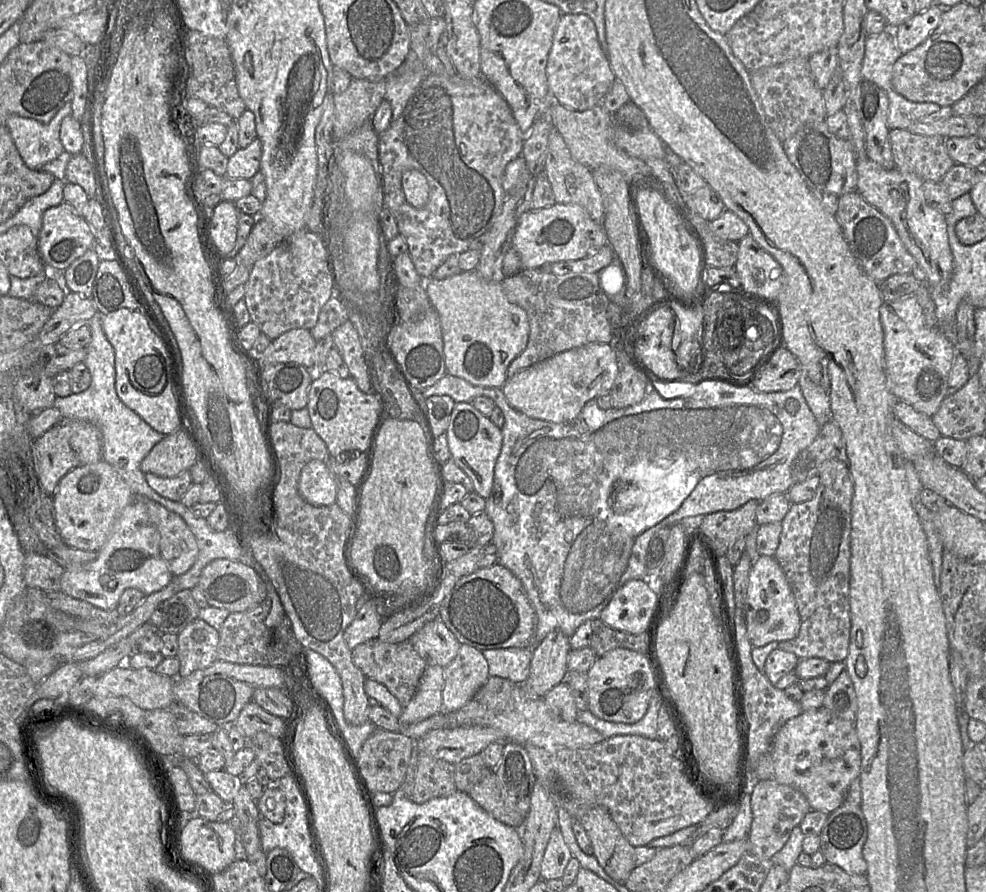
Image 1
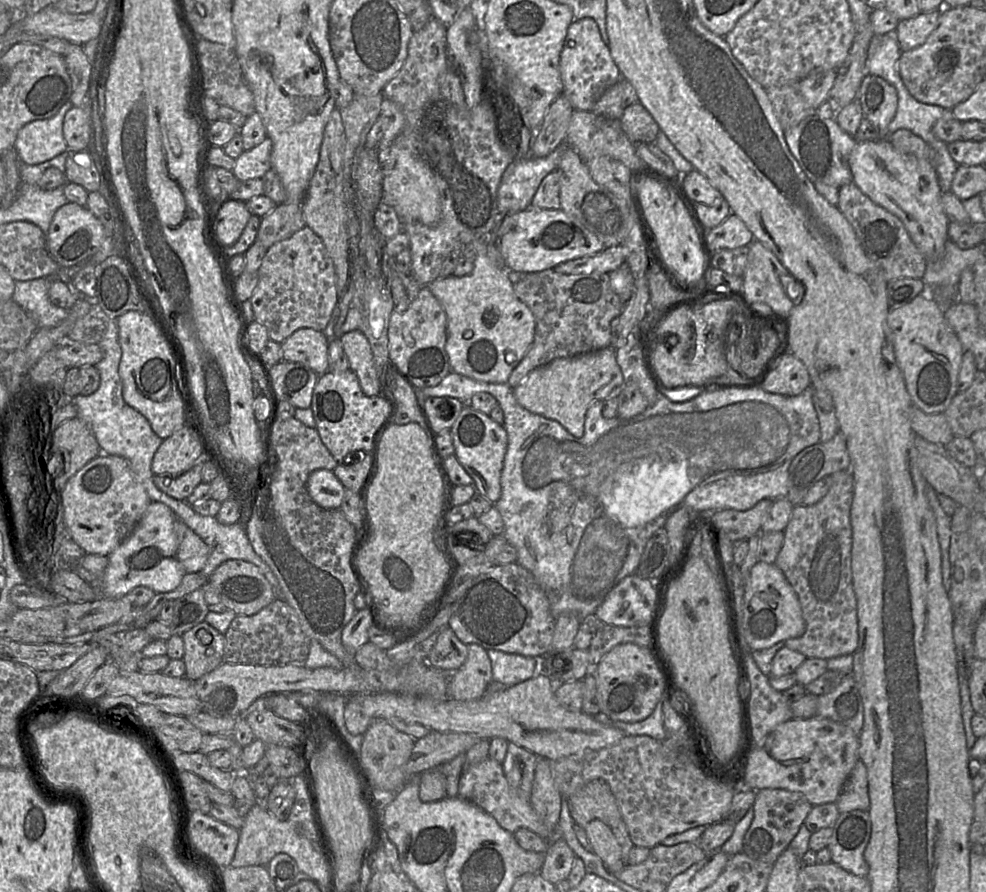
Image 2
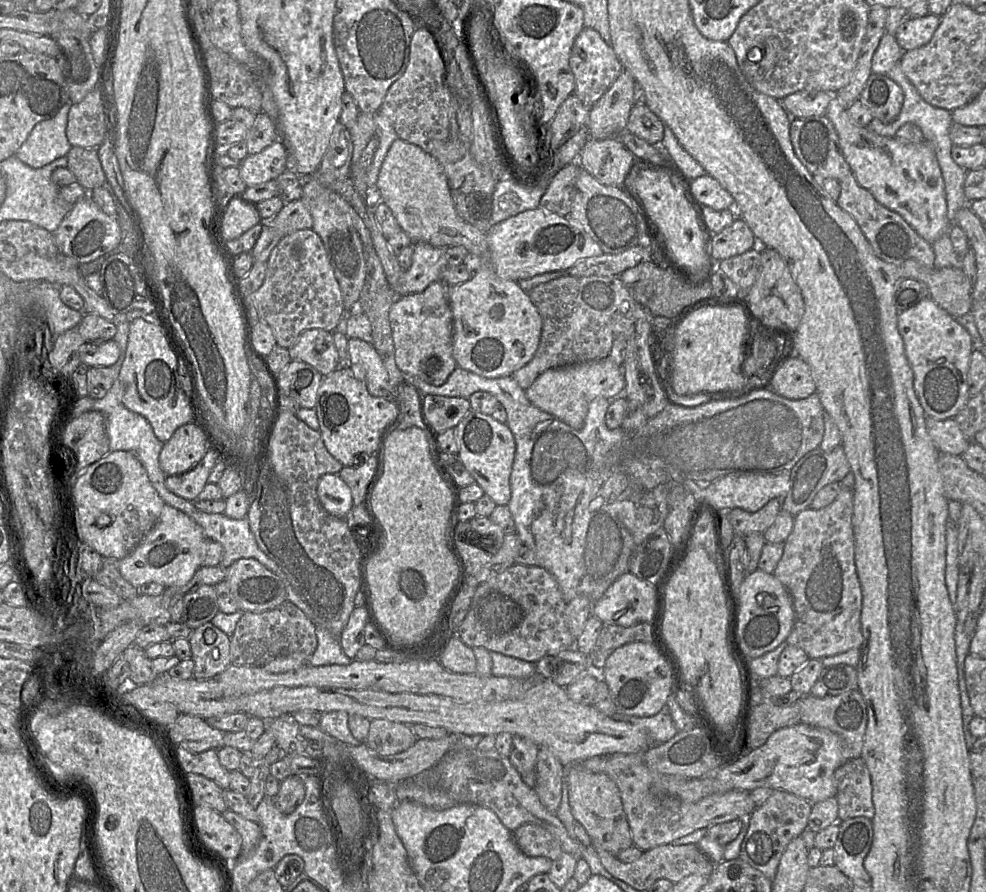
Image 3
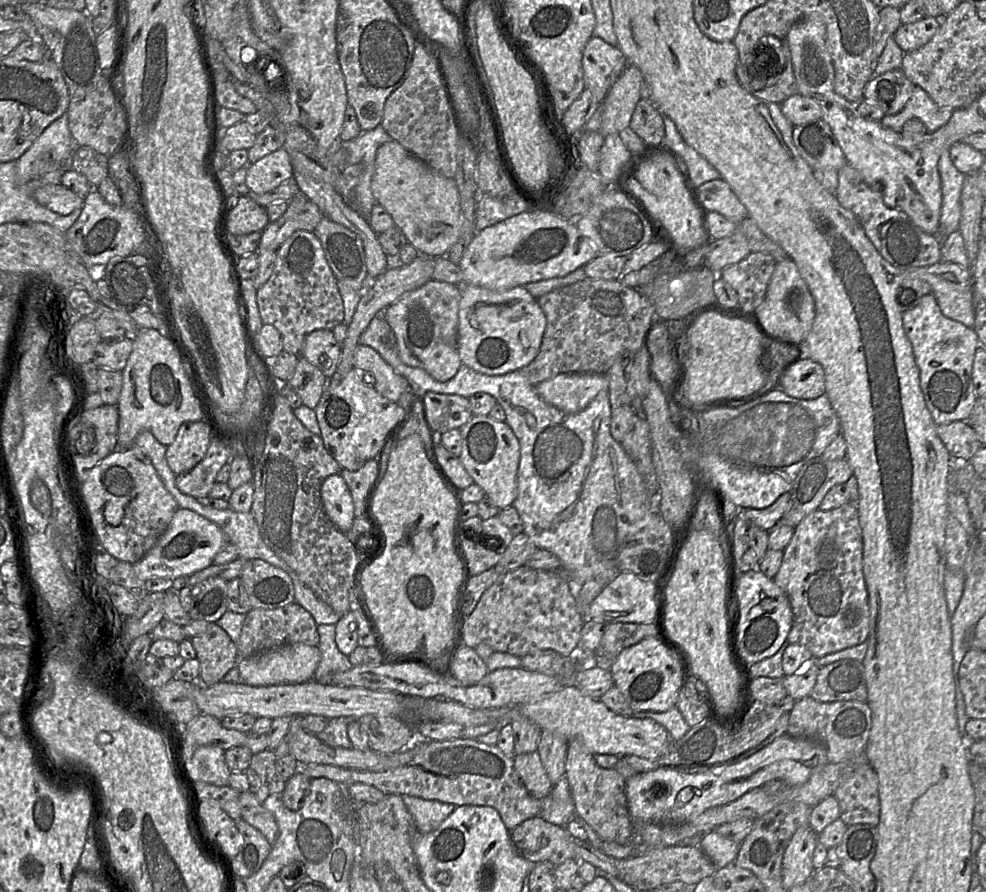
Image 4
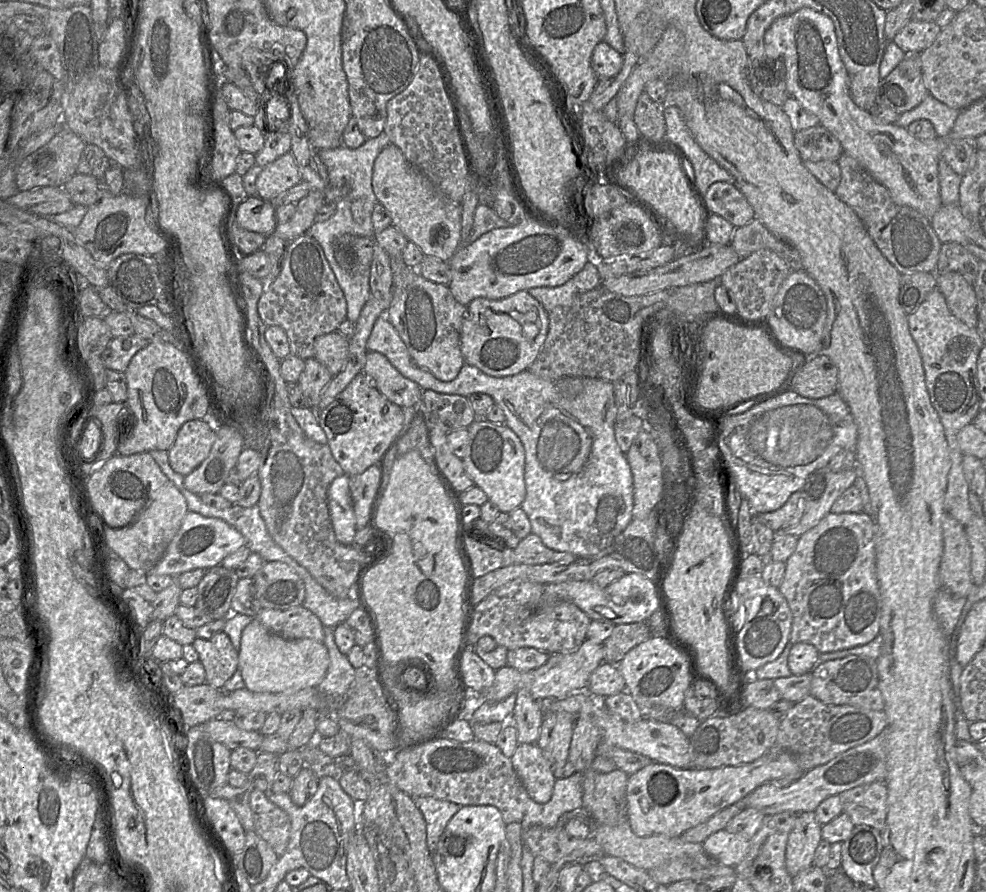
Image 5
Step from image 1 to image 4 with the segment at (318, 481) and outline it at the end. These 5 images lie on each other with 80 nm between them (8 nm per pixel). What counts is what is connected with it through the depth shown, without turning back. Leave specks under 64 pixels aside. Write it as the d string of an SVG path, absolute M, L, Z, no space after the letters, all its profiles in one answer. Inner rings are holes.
M340 474L328 476L320 487L320 495L328 518L346 534L355 518L353 499L346 481Z

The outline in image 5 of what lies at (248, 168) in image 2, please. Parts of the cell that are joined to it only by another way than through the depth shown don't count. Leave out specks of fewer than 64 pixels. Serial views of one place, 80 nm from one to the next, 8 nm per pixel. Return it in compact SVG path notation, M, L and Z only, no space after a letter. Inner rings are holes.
M288 152L267 164L256 178L256 193L264 200L272 200L302 182L299 167Z

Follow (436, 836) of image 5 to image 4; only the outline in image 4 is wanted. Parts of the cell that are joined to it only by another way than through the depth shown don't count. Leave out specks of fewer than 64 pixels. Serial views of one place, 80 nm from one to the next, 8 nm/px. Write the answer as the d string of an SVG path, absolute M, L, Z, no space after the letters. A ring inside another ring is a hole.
M400 795L412 815L418 831L427 834L434 831L456 808L456 805L436 800Z

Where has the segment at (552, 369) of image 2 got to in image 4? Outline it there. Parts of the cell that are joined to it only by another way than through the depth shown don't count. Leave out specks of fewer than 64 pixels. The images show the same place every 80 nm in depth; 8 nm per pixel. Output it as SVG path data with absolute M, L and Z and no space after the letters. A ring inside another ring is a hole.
M561 373L535 387L546 403L574 414L585 409L600 391L608 391L609 380L599 373Z

